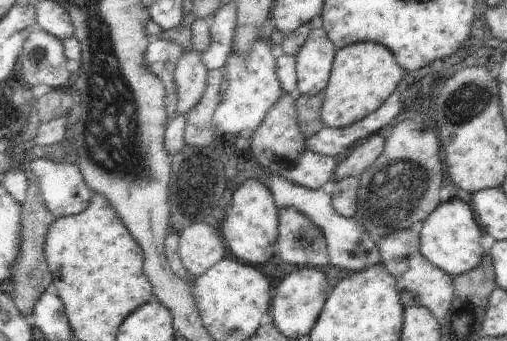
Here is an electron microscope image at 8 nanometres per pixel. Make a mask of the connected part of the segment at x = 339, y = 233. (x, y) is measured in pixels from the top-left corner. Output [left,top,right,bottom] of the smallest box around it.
[265,175,381,274]

